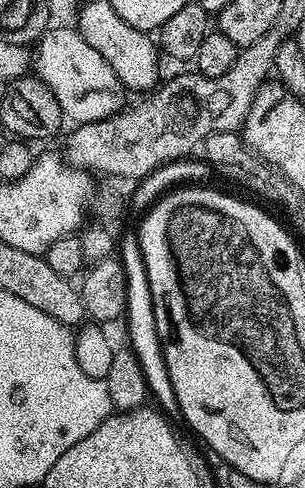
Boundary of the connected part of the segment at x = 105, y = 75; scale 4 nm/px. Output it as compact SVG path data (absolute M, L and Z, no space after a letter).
M55 29L45 33L35 46L35 76L54 91L54 99L58 99L58 107L62 107L69 122L83 123L115 117L125 108L126 93L110 63L106 63L106 59L102 59L102 55L98 55L86 39L82 39L79 29Z

